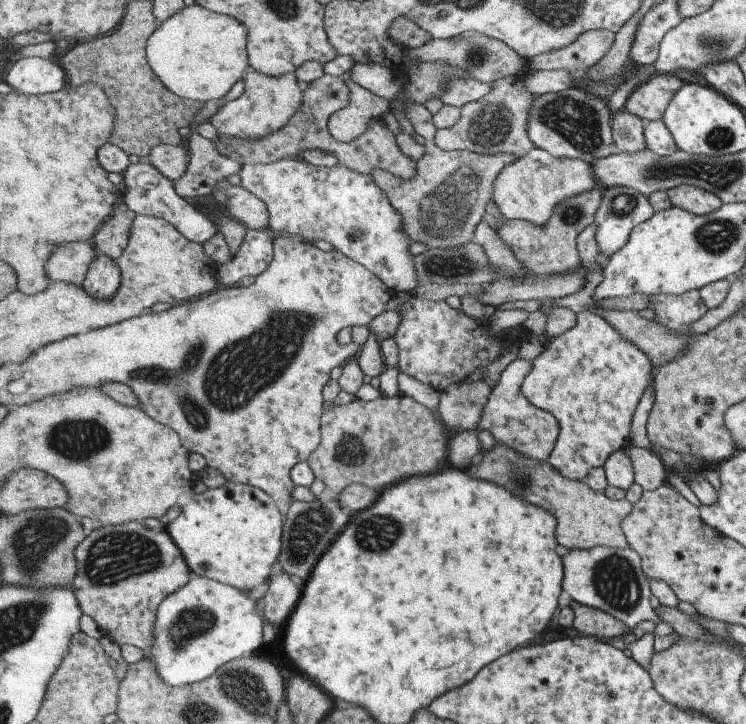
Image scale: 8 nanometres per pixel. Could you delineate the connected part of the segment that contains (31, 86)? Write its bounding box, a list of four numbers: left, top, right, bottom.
[6,57,69,95]

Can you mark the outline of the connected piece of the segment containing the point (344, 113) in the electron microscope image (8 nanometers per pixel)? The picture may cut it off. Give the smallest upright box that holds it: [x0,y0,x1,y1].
[328,79,391,143]

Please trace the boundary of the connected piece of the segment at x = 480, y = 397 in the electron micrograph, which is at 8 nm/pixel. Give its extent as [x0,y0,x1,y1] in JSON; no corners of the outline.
[440,379,492,431]

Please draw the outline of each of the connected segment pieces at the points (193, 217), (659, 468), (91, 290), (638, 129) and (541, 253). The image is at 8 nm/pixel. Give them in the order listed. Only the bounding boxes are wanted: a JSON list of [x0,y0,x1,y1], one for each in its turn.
[[122,159,219,244],[628,444,667,491],[83,255,121,299],[612,110,647,153],[497,187,604,275]]

